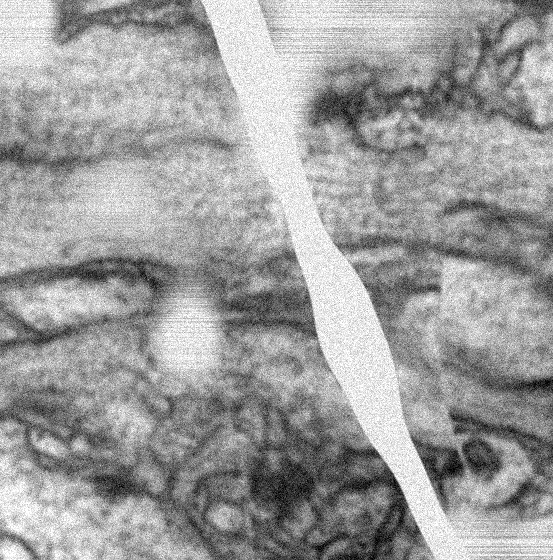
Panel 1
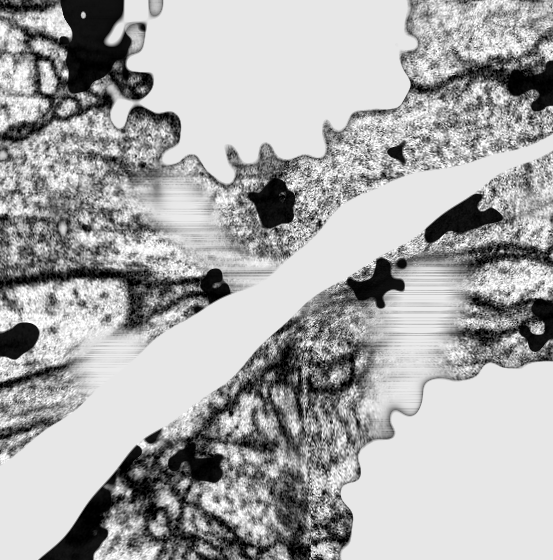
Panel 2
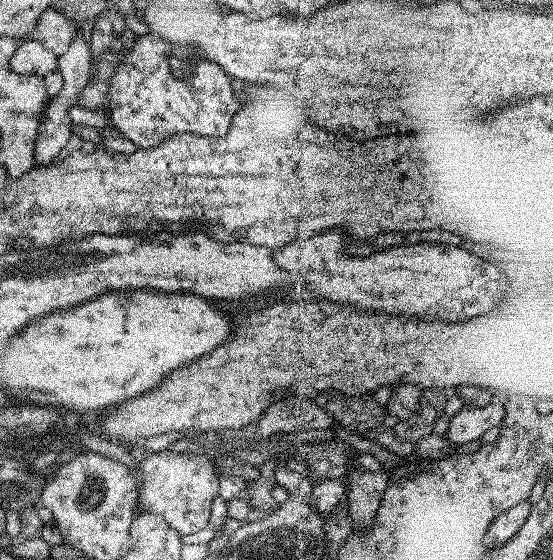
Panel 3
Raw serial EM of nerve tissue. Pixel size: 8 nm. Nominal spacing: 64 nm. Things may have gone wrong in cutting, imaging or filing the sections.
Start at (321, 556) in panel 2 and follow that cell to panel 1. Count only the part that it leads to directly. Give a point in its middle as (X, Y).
(226, 517)

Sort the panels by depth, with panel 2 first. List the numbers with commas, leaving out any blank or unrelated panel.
2, 1, 3

